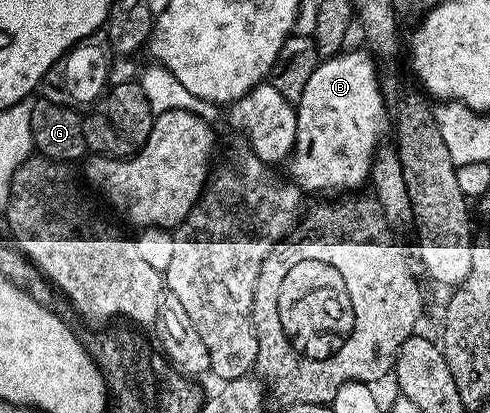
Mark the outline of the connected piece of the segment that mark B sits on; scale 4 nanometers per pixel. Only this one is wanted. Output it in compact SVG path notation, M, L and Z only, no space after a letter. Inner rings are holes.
M345 50L336 56L321 59L317 63L314 74L310 74L310 82L306 82L306 90L302 90L302 98L295 101L296 141L290 157L290 165L292 164L290 180L305 193L348 194L351 193L348 192L351 188L356 188L369 179L372 161L378 149L376 139L382 137L384 131L389 131L390 113L386 107L381 77L379 75L376 77L375 62L377 61L367 51L364 52Z

